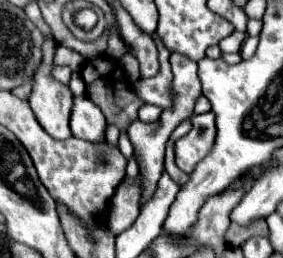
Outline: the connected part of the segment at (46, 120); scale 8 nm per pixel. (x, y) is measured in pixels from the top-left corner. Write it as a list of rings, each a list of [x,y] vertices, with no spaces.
[[[44,36],[44,44],[42,44],[42,62],[32,78],[32,94],[28,98],[28,104],[32,108],[32,112],[36,114],[40,126],[56,140],[66,140],[70,138],[70,114],[72,114],[72,102],[74,102],[74,94],[68,88],[68,84],[62,84],[58,80],[54,80],[52,70],[54,70],[54,52],[56,52],[56,44],[54,40],[50,40],[48,36]]]

